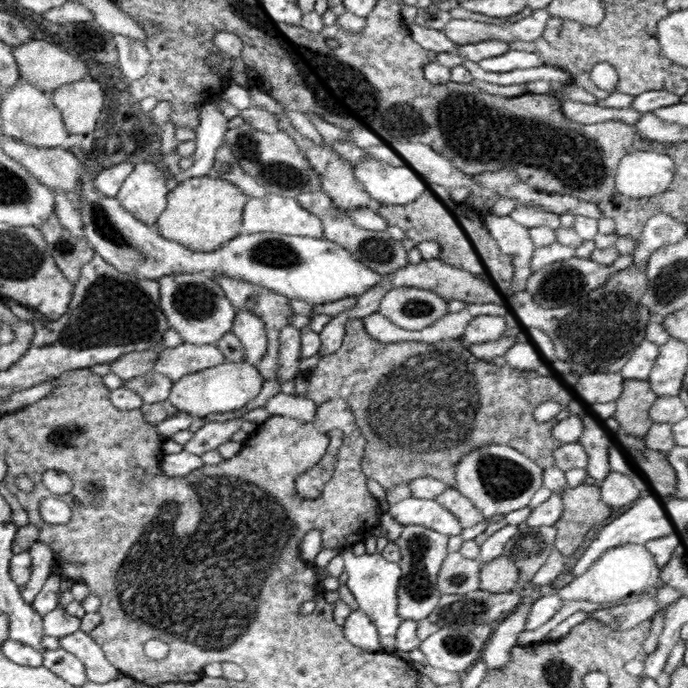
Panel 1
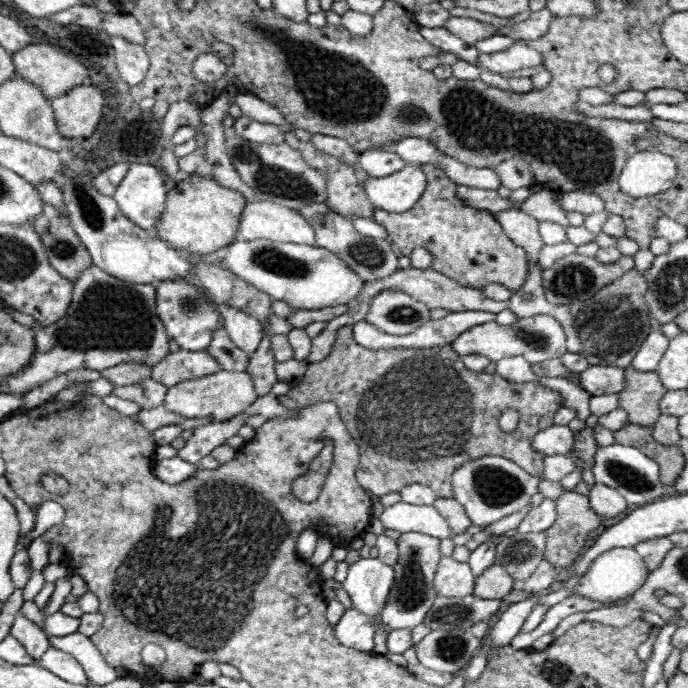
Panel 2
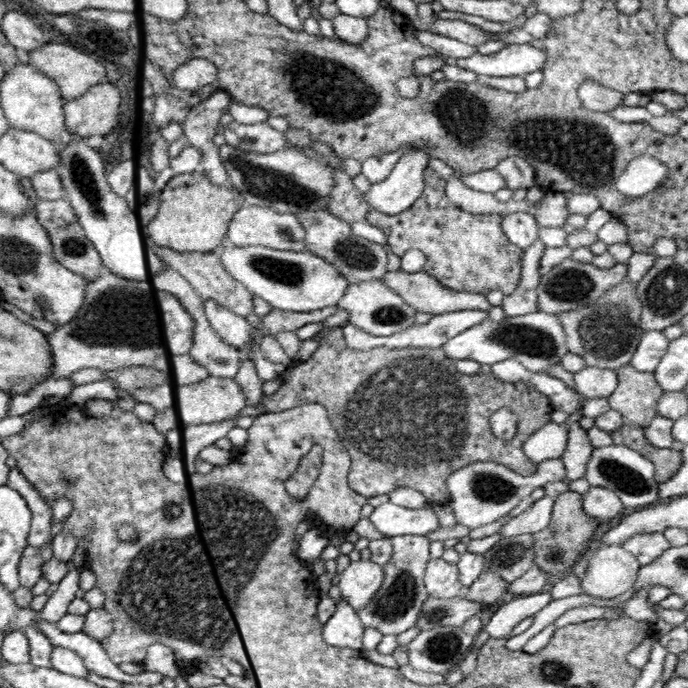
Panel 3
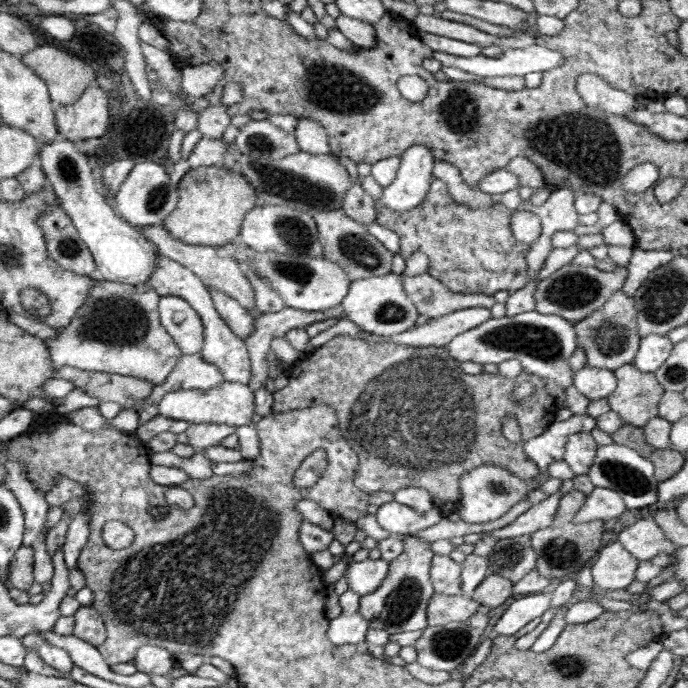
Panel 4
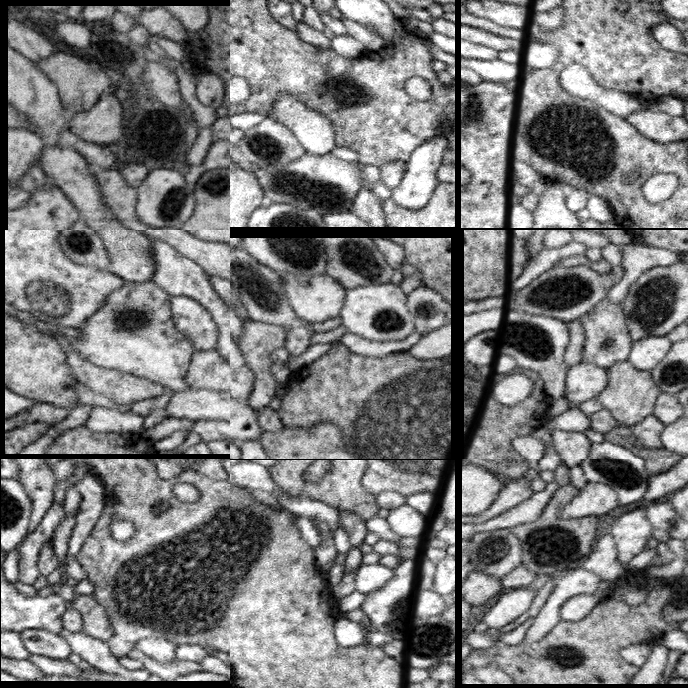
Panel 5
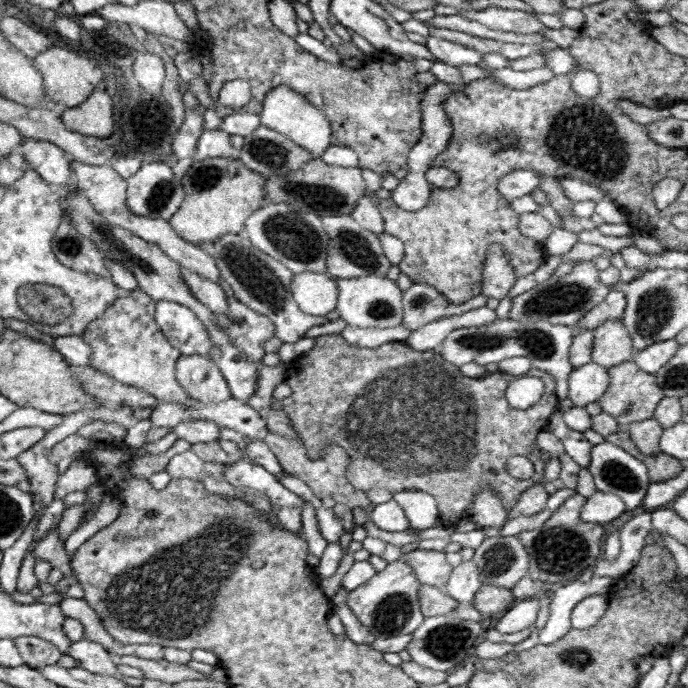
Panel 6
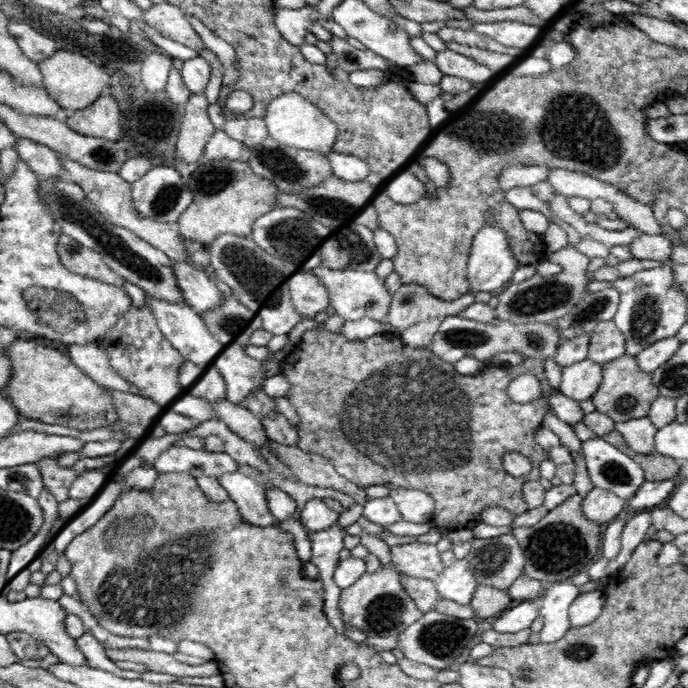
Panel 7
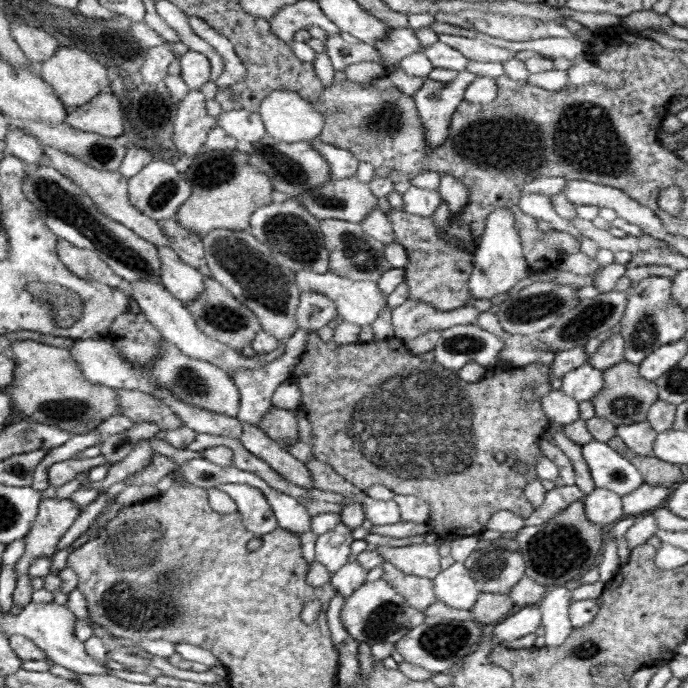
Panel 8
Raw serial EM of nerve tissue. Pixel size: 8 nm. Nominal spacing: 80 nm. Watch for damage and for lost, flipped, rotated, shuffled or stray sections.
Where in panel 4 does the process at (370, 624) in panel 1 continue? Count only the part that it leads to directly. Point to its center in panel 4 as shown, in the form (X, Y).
(349, 629)

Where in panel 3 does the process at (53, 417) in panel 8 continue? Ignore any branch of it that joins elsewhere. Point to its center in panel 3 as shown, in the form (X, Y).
(13, 357)

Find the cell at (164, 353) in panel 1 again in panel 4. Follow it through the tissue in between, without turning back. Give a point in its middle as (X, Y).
(192, 373)

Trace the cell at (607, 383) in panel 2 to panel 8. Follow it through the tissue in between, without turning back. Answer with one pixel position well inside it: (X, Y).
(583, 384)

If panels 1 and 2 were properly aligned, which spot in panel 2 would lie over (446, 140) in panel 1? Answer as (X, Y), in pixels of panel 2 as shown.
(454, 134)

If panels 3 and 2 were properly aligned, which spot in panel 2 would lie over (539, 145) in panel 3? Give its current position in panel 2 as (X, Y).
(542, 144)

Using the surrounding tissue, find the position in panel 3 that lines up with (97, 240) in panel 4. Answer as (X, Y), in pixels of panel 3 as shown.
(106, 238)

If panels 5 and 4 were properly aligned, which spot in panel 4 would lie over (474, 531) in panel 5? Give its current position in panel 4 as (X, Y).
(488, 538)

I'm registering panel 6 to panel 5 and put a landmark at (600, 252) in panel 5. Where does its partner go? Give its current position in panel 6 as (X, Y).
(606, 254)

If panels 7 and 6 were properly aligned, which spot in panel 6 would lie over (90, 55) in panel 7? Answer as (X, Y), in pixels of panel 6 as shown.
(86, 52)

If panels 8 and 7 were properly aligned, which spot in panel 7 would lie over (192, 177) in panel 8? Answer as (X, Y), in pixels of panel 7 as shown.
(197, 182)

